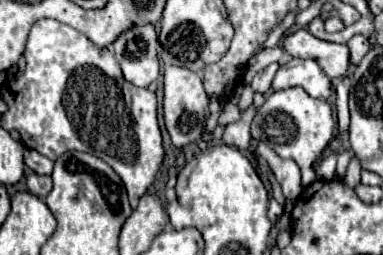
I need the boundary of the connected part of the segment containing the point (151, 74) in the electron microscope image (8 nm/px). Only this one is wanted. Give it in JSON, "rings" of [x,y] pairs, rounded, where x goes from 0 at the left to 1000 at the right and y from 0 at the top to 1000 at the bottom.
{"rings":[[[397,98],[345,106],[298,161],[292,200],[334,325],[355,341],[386,341],[413,310],[413,137]]]}

